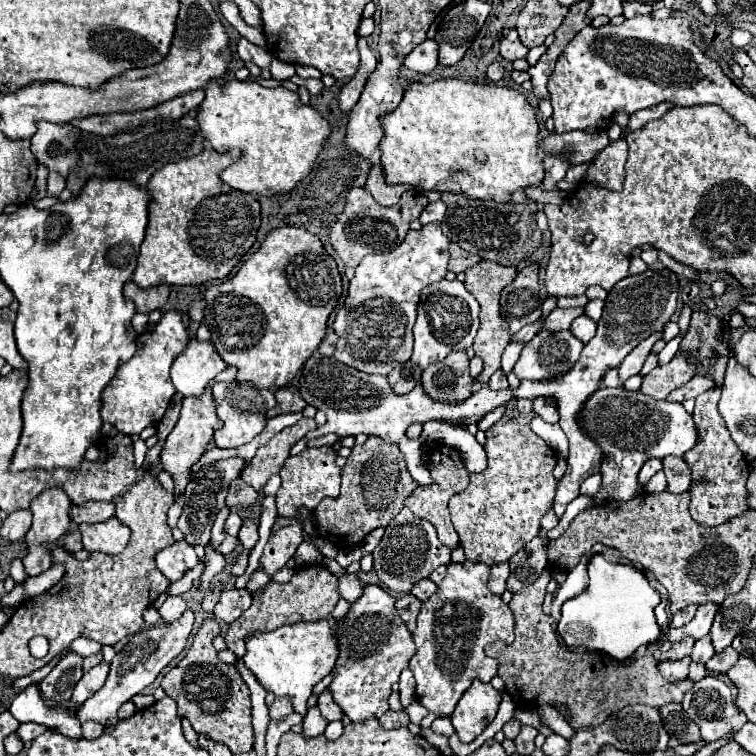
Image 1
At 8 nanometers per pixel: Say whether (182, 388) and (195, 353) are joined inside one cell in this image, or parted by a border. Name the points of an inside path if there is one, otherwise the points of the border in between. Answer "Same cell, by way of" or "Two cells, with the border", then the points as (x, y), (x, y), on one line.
Same cell, by way of (193, 371)

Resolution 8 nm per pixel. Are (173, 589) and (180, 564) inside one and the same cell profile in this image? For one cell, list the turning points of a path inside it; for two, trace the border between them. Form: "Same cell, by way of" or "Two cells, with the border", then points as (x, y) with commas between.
Two cells, with the border (171, 583), (182, 579), (188, 571), (192, 570), (199, 563), (201, 563)

